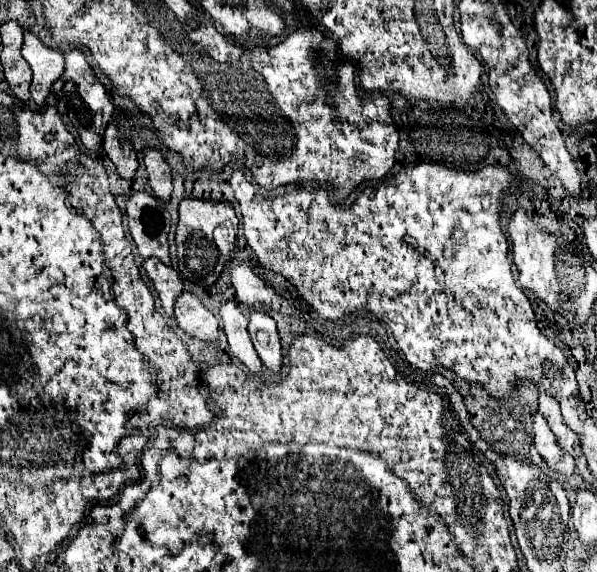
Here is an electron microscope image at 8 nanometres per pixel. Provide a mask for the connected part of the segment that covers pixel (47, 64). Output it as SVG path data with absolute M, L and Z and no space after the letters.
M25 32L23 42L23 58L29 62L33 70L33 82L31 82L31 96L37 106L43 106L47 100L53 82L63 74L63 54L57 50L47 48L35 34Z

